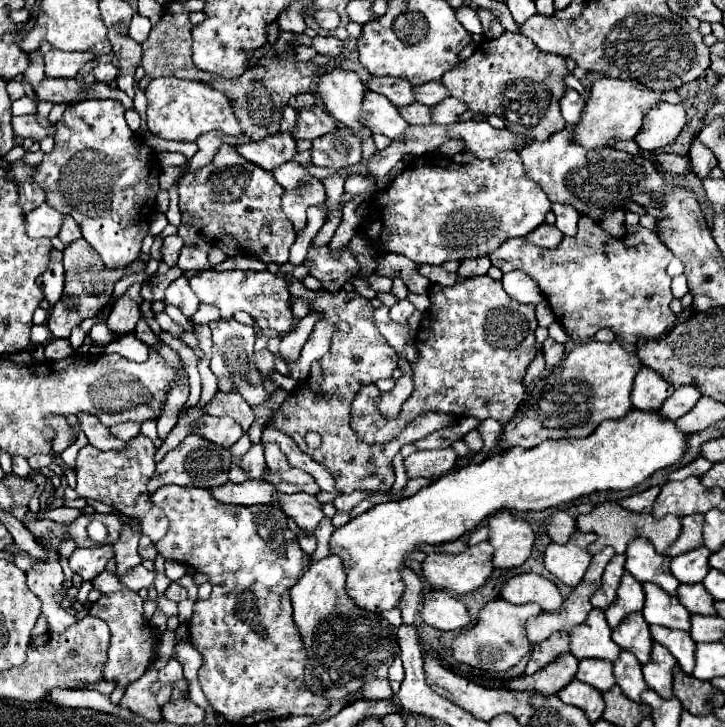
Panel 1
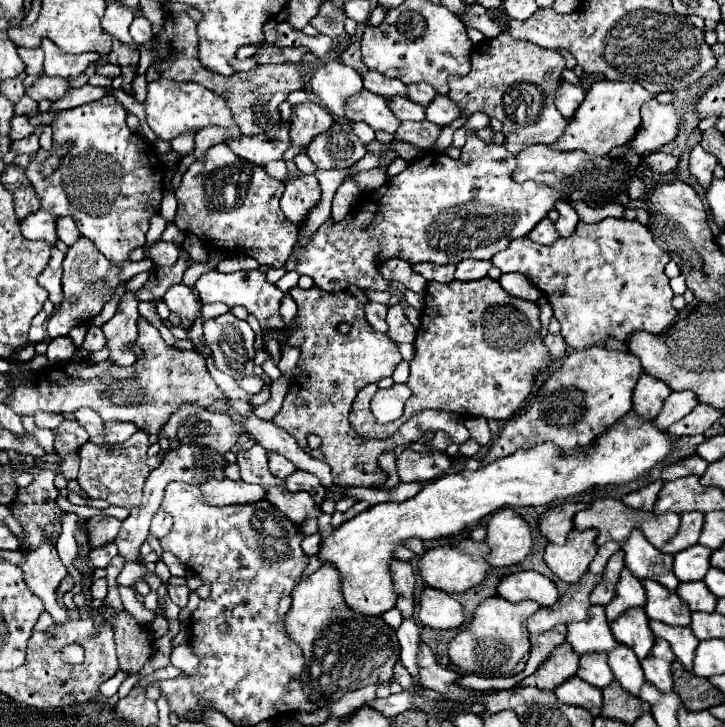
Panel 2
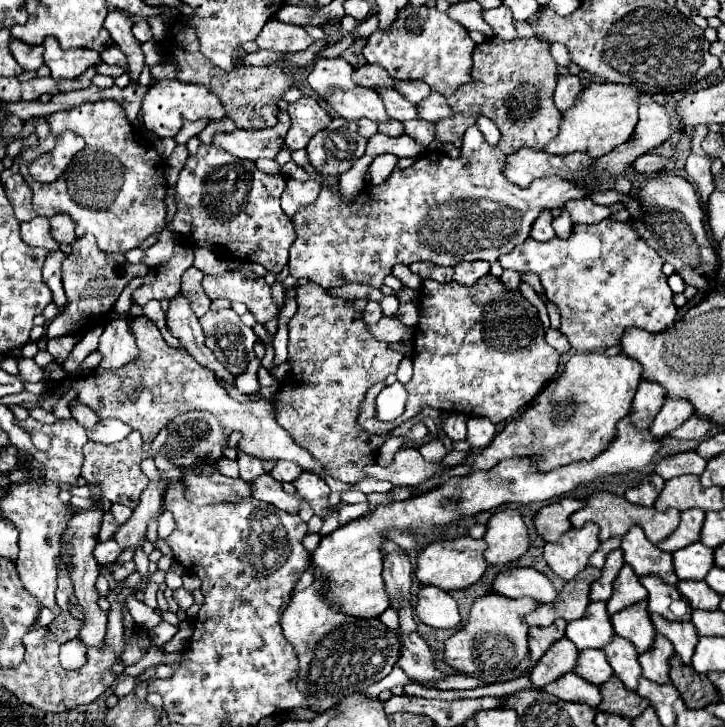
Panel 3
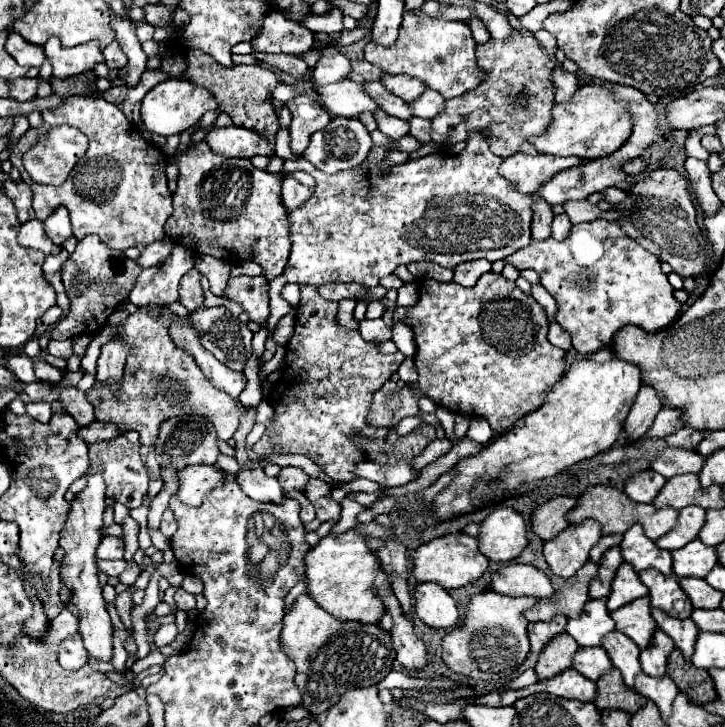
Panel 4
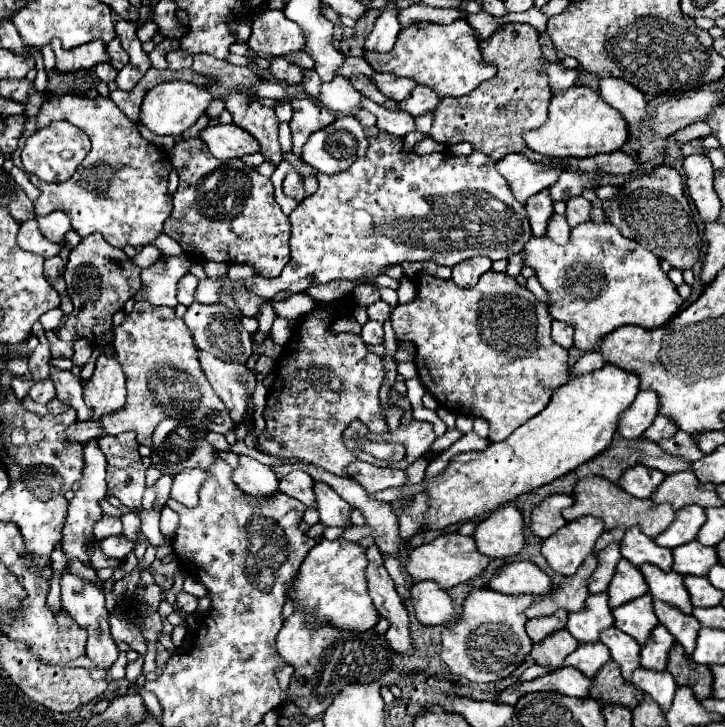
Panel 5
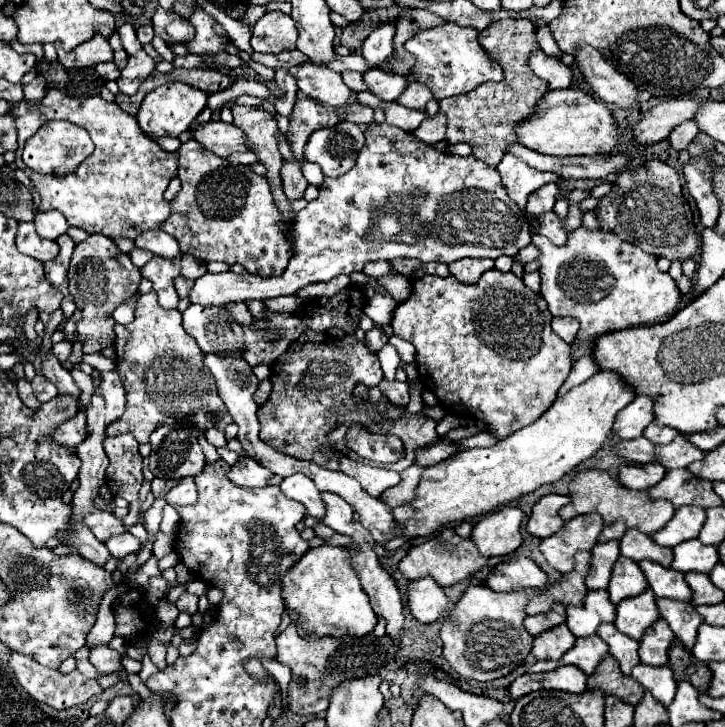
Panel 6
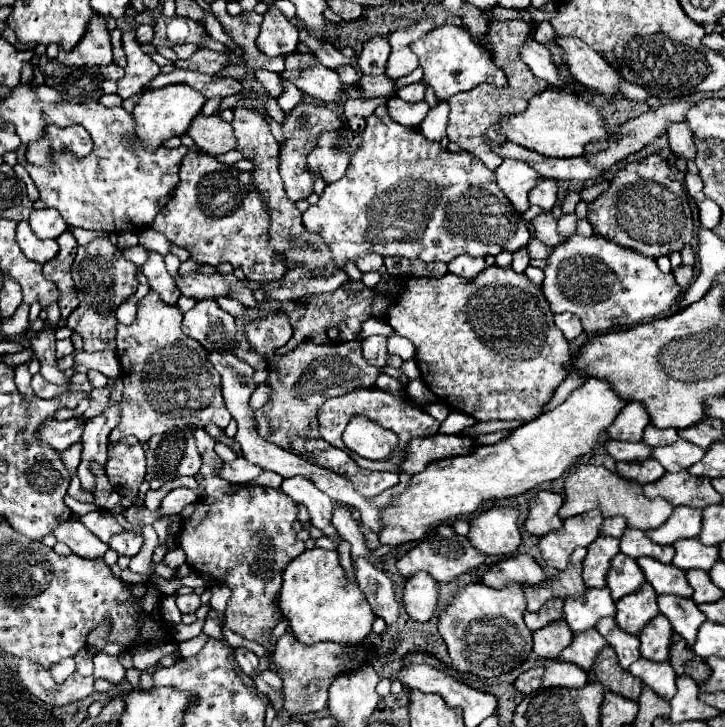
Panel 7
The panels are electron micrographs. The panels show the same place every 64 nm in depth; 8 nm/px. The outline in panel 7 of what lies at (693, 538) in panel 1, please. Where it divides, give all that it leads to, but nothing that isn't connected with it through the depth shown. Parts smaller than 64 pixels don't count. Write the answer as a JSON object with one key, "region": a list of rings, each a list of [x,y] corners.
{"region":[[[676,506],[670,520],[666,520],[660,528],[646,530],[644,534],[652,542],[666,546],[666,544],[674,544],[680,538],[692,538],[692,536],[696,538],[698,536],[696,532],[700,532],[700,526],[702,526],[702,510],[690,508],[690,506]]]}

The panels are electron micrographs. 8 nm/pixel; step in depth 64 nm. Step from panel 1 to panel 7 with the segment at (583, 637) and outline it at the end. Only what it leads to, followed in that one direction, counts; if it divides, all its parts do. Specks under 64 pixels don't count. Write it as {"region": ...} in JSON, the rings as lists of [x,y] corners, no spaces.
{"region":[[[588,588],[582,596],[564,600],[564,620],[572,632],[584,632],[594,628],[596,622],[604,616],[616,614],[616,602],[610,596],[610,588]]]}

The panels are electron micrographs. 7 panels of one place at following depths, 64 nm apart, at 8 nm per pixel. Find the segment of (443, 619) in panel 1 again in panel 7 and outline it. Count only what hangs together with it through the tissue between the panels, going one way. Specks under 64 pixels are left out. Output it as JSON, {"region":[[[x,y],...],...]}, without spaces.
{"region":[[[416,572],[406,580],[402,602],[408,616],[416,622],[426,622],[438,612],[438,586],[426,572]]]}

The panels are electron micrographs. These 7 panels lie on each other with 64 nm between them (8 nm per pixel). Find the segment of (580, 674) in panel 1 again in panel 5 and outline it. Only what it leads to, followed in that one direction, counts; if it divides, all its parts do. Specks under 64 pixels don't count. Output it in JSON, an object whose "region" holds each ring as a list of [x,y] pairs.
{"region":[[[602,642],[580,644],[572,654],[568,654],[563,666],[574,666],[588,678],[594,678],[596,672],[610,660],[610,652]]]}

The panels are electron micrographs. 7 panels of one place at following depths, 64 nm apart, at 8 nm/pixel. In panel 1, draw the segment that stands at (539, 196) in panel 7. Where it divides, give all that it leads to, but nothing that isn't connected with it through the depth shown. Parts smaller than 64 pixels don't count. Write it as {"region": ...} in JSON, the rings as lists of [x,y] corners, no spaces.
{"region":[[[540,224],[540,228],[536,228],[534,232],[530,232],[526,236],[526,240],[530,240],[532,244],[538,244],[538,246],[544,246],[544,248],[556,248],[562,240],[562,232],[556,228],[556,226],[550,226],[550,224]]]}

